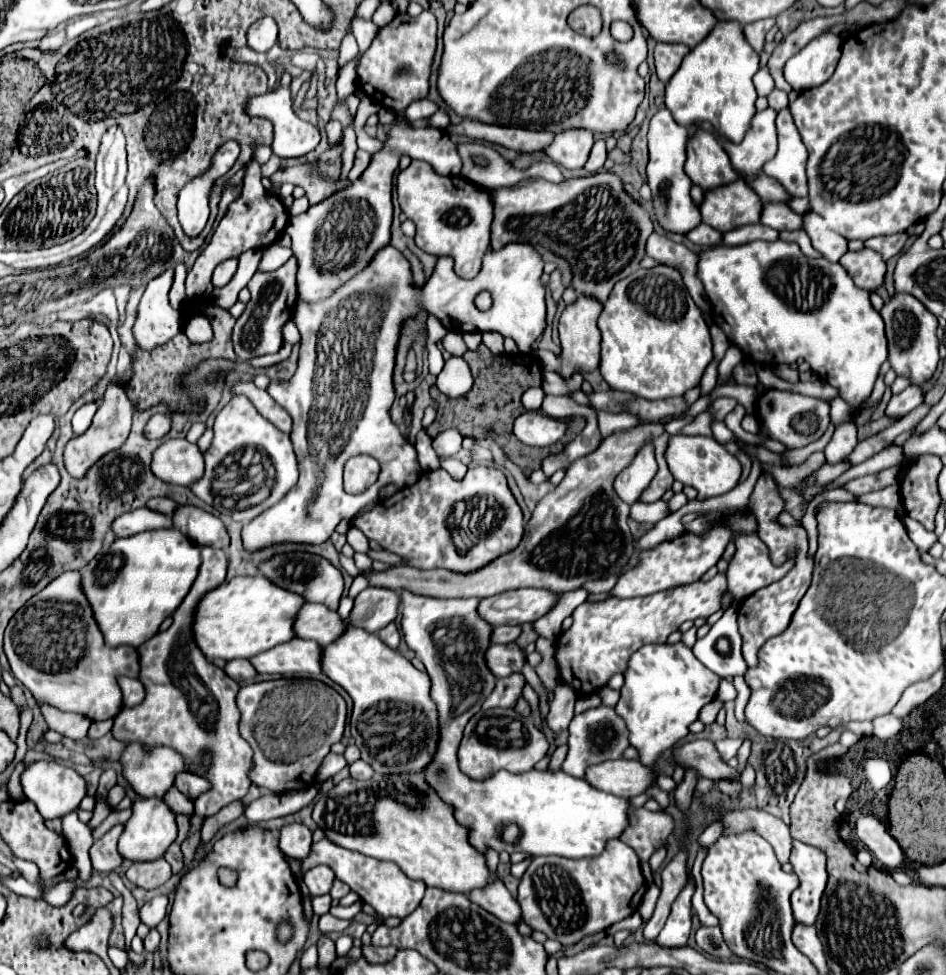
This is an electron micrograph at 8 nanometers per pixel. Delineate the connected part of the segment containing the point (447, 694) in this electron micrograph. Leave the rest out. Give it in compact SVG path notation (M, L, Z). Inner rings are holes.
M407 589L399 591L401 595L401 629L403 629L403 639L417 653L417 657L423 661L429 677L431 677L431 699L437 705L439 711L439 741L437 741L437 751L433 761L421 771L425 777L427 785L435 789L435 793L453 807L455 819L467 827L469 831L469 843L479 851L485 853L487 849L495 849L497 853L507 851L527 851L531 855L559 855L559 857L569 857L569 859L583 859L583 857L595 857L605 849L605 843L613 837L619 837L623 829L629 825L629 801L599 793L593 789L587 781L575 779L567 773L559 771L525 771L525 773L509 773L509 771L497 771L493 777L487 781L473 781L459 769L459 759L457 759L457 749L459 741L463 735L463 729L467 721L481 709L483 701L489 697L491 689L495 687L495 677L485 665L485 651L489 647L491 631L489 627L477 613L479 599L435 599L435 597L423 597L417 593L411 593ZM443 653L449 653L455 663L461 665L461 671L445 671L443 667ZM515 823L519 825L519 837L515 843L505 843L501 839L503 829Z

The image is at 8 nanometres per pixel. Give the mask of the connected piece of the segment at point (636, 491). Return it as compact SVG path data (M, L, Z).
M647 441L641 451L637 451L637 457L627 465L615 479L615 491L625 503L639 501L639 495L645 491L645 487L651 483L651 479L657 473L657 461L655 461L655 447L653 441Z

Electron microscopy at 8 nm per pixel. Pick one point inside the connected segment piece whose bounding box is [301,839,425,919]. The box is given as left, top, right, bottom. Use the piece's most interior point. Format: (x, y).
(384, 886)

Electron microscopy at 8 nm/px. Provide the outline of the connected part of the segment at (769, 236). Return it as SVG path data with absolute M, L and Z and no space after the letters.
M761 223L743 225L743 227L727 231L723 235L723 245L745 245L745 243L751 243L751 241L757 241L757 239L775 241L775 239L779 239L779 231L775 231L771 227L765 227Z

